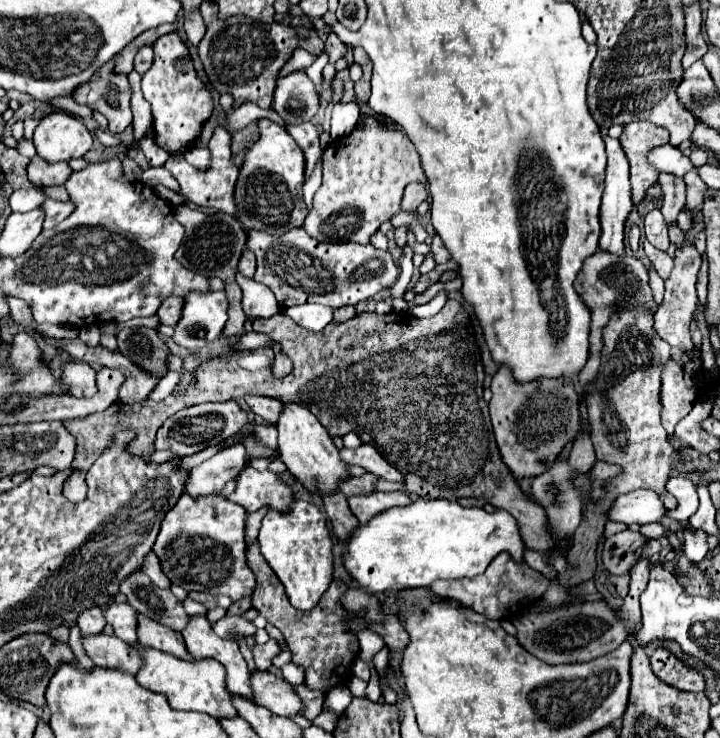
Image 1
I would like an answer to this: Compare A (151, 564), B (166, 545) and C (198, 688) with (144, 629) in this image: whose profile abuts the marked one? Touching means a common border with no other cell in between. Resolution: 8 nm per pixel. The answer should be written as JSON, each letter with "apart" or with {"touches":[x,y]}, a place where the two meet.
{"A":"apart","B":"apart","C":{"touches":[166,653]}}

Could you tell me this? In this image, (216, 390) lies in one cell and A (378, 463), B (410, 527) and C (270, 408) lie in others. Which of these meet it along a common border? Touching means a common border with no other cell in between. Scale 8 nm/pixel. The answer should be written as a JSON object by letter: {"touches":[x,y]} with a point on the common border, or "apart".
{"A":{"touches":[385,458]},"B":{"touches":[516,523]},"C":{"touches":[265,396]}}

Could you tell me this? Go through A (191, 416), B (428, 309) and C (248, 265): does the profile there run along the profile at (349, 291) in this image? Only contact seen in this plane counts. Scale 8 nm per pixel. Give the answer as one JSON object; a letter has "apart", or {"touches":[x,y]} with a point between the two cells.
{"A":"apart","B":"apart","C":{"touches":[255,258]}}

